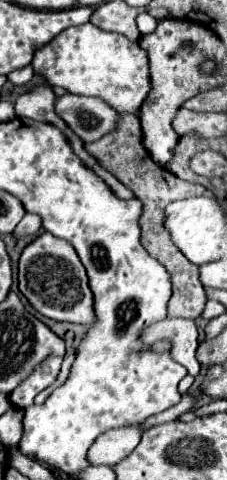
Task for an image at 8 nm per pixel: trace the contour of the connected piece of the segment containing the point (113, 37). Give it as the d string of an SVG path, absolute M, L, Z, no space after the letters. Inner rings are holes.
M92 23L68 27L48 45L36 49L32 69L50 87L64 87L74 95L100 97L120 113L138 113L150 91L148 57L138 43L128 41L120 33L102 33Z

